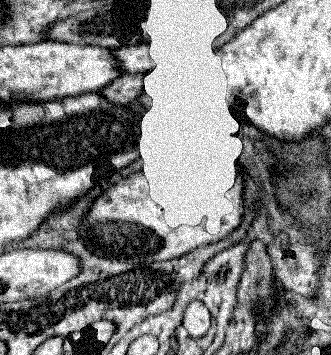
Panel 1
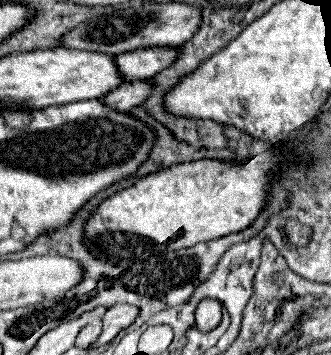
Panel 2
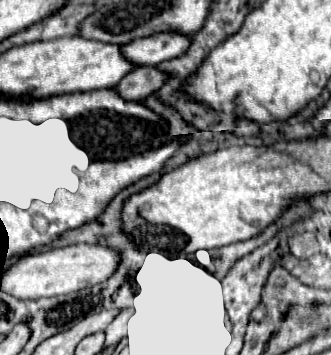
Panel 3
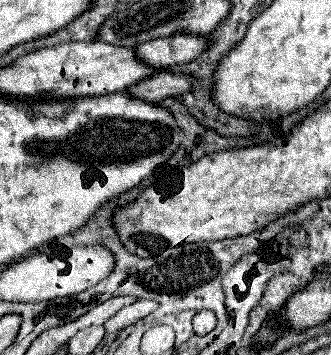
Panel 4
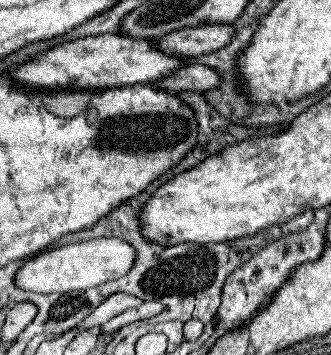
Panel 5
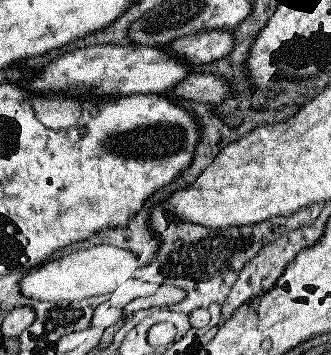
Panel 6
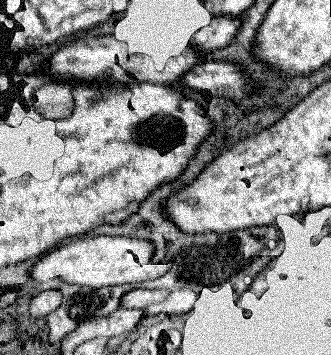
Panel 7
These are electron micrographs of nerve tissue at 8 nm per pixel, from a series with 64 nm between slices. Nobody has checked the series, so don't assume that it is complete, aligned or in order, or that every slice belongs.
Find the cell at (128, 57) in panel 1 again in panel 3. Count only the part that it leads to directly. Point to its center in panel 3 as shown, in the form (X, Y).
(150, 51)

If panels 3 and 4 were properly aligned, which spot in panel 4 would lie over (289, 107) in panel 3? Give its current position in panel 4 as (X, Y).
(292, 113)

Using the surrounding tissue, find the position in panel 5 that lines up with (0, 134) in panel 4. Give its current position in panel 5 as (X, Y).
(9, 128)

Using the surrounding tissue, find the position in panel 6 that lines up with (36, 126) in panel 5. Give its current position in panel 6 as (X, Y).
(28, 137)

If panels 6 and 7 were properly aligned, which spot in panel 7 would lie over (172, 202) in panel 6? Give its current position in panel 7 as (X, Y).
(167, 192)

